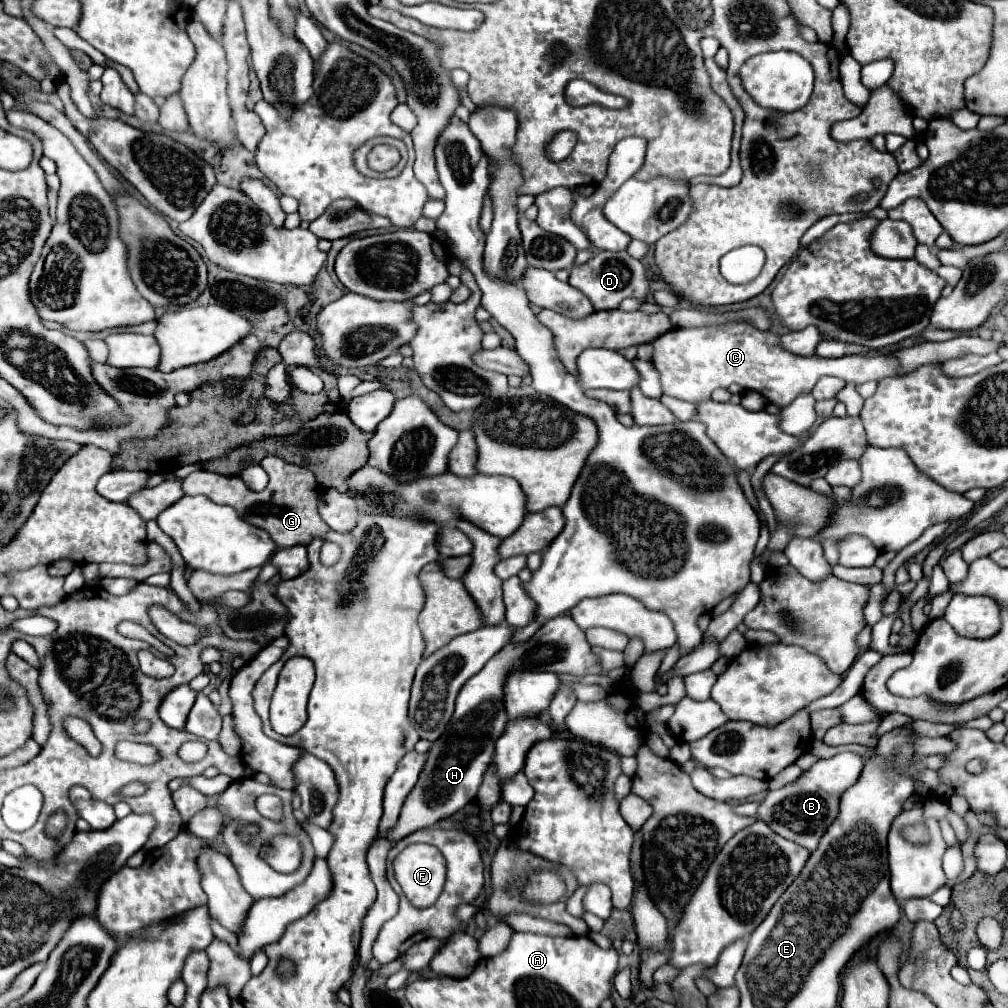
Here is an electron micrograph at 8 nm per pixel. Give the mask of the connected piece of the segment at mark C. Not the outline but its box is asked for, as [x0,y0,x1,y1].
[652,323,896,407]

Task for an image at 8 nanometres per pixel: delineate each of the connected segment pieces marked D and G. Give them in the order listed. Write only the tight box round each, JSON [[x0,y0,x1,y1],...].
[[568,251,648,311],[182,456,328,549]]

